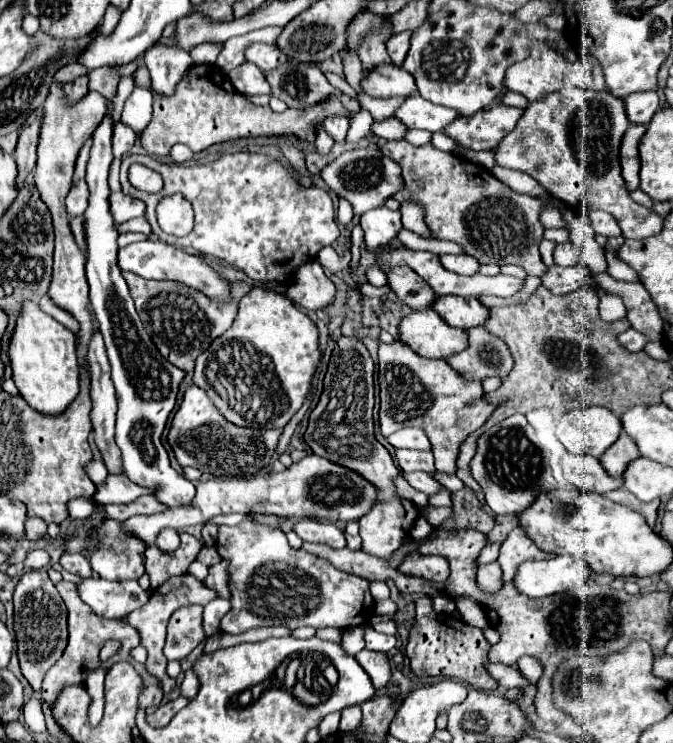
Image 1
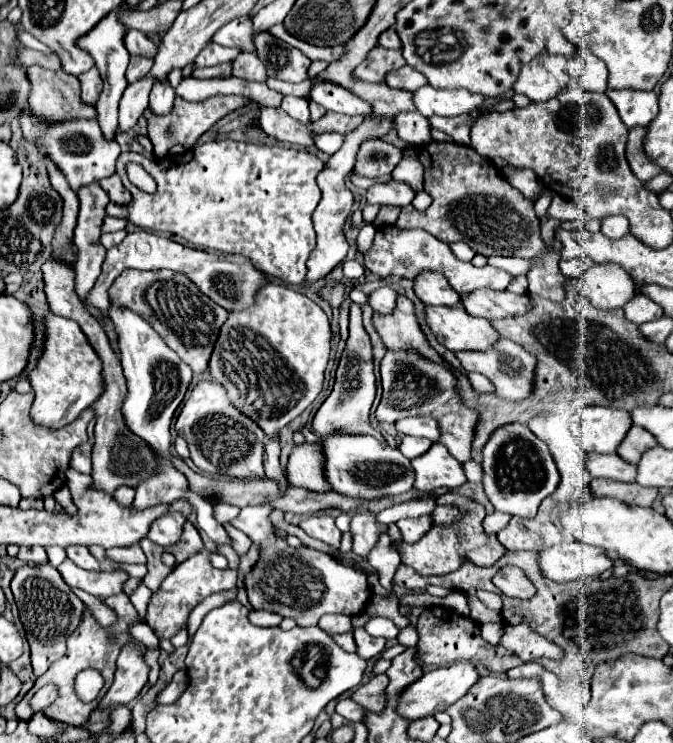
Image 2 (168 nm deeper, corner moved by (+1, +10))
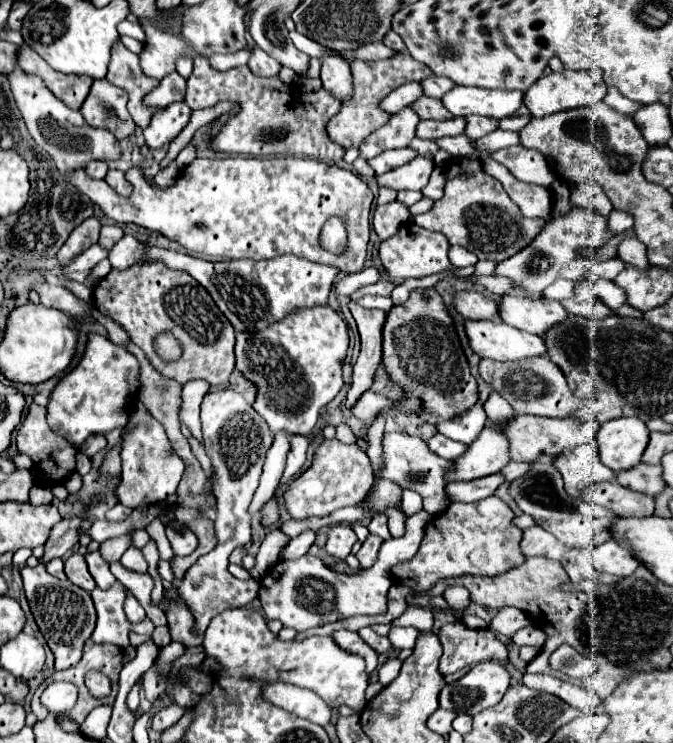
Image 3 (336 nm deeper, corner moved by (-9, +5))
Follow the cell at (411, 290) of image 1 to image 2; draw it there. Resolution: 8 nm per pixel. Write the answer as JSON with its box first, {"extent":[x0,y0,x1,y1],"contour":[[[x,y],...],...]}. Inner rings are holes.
{"extent":[413,271,461,307],"contour":[[[421,271],[413,279],[413,291],[425,305],[453,307],[453,305],[461,303],[461,295],[455,293],[449,287],[449,283],[445,281],[445,277],[435,271]]]}

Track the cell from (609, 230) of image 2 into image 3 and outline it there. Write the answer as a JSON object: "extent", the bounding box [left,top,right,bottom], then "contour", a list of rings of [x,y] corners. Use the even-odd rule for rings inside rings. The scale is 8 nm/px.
{"extent":[617,238,649,272],"contour":[[[625,238],[625,240],[619,244],[619,248],[617,248],[617,256],[619,256],[623,262],[635,266],[635,268],[641,270],[641,272],[649,268],[649,260],[647,260],[645,246],[643,246],[637,238]]]}

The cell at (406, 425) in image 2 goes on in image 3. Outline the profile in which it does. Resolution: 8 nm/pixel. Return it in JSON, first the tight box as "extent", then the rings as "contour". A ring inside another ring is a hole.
{"extent":[437,400,487,444],"contour":[[[479,400],[471,410],[463,412],[463,414],[451,418],[451,420],[445,420],[445,422],[437,424],[437,430],[441,434],[445,434],[447,438],[451,438],[451,440],[471,444],[487,424],[487,414],[485,414],[483,404],[485,402]]]}

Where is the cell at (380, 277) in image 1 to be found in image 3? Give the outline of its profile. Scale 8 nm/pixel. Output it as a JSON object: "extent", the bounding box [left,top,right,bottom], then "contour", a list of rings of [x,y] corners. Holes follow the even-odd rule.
{"extent":[373,200,411,240],"contour":[[[393,200],[389,204],[381,204],[375,208],[373,226],[375,226],[379,238],[387,240],[387,238],[391,238],[391,234],[395,234],[395,228],[399,228],[409,218],[411,218],[409,206],[405,206],[399,200]]]}

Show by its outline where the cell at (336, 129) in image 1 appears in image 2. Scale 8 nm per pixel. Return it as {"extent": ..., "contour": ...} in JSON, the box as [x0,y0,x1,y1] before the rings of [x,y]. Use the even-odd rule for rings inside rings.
{"extent":[311,83,371,115],"contour":[[[317,83],[311,89],[311,101],[323,105],[327,111],[335,111],[335,113],[343,113],[343,115],[371,113],[369,103],[361,101],[347,89],[341,89],[339,85],[333,85],[333,83]]]}

